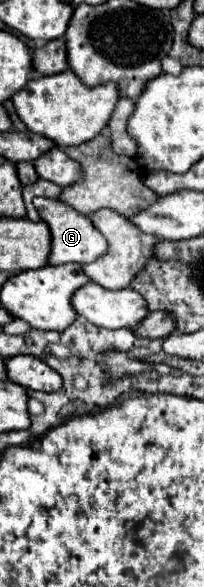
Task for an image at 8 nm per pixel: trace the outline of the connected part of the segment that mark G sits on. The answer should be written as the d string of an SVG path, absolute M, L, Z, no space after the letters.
M35 198L33 204L39 210L41 220L49 226L49 232L51 232L51 252L49 252L47 264L51 264L51 266L69 264L69 262L89 264L89 262L97 260L103 252L107 252L107 240L103 238L103 234L99 234L95 230L95 226L89 222L87 216L83 216L77 210L69 208L67 204L59 204L59 200L51 200L51 198Z

